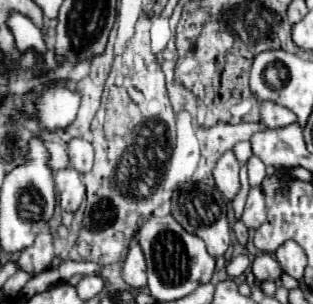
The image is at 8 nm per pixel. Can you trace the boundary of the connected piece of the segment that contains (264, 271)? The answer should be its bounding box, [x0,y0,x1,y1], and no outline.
[251,254,281,282]

